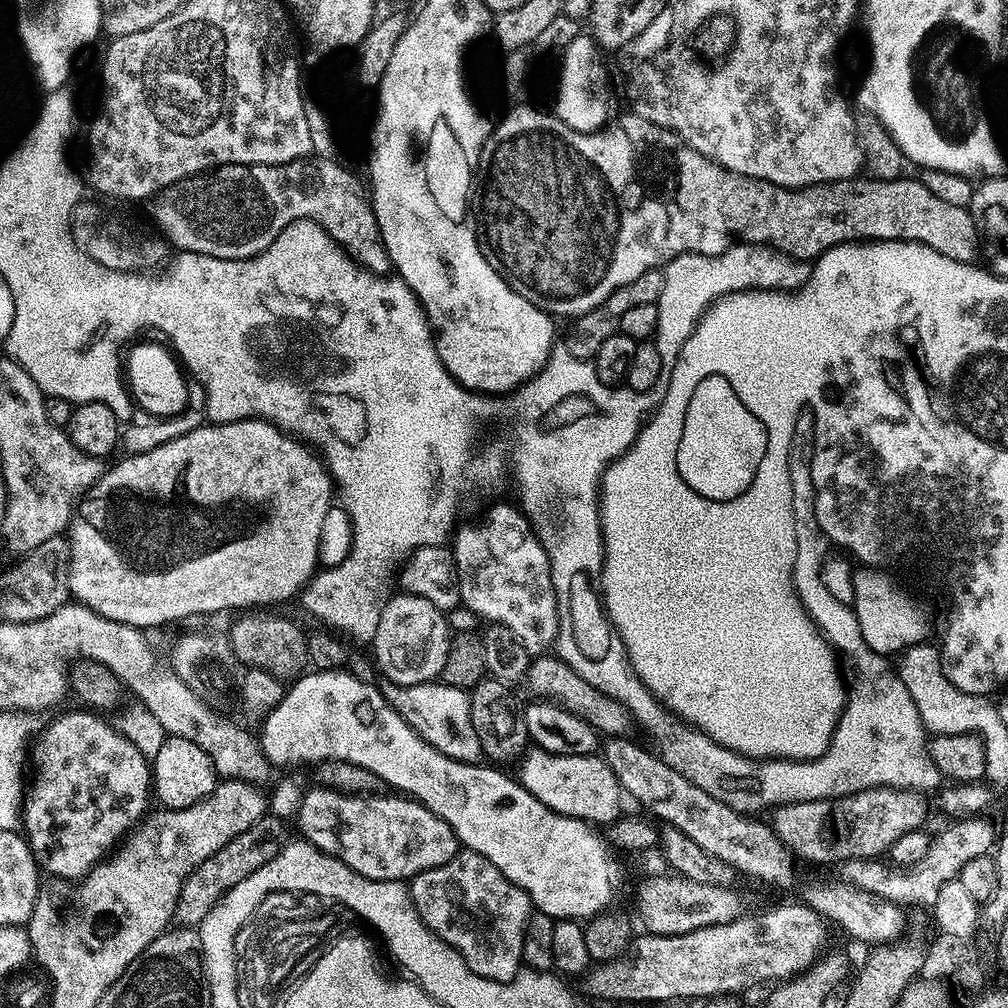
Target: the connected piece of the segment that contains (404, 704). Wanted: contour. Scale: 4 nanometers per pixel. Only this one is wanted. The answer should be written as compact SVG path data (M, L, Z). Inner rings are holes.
M443 682L427 684L393 684L383 685L384 697L388 705L412 727L422 739L434 750L454 758L458 762L480 764L484 751L478 742L478 734L474 734L474 726L470 722L469 693L463 688L455 688Z

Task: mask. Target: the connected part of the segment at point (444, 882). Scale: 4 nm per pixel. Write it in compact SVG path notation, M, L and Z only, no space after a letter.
M461 850L450 862L412 877L410 895L424 927L454 946L471 972L508 984L522 971L522 944L534 905L494 862L477 852Z

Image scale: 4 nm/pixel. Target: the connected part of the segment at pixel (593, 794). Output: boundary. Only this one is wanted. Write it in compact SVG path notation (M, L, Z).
M532 746L523 753L519 764L518 779L522 787L534 794L534 798L538 798L538 802L542 802L550 810L575 820L583 820L584 823L593 826L611 826L615 820L620 819L622 791L618 778L614 776L603 755L550 754L546 750Z

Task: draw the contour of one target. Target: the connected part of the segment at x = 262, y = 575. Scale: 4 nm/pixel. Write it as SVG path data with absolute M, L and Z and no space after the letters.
M253 418L251 420L234 420L231 424L217 424L212 422L207 426L194 429L193 432L182 434L178 438L174 438L170 442L166 442L162 446L150 450L146 454L138 454L137 456L128 454L123 458L125 460L118 461L113 468L111 465L105 471L104 475L100 477L100 481L85 494L84 499L76 505L76 510L72 517L70 525L70 539L72 542L70 593L79 603L85 604L87 608L94 610L98 614L102 614L102 618L110 618L114 622L122 622L132 628L149 630L148 628L156 628L159 624L172 624L175 620L184 620L187 616L204 616L207 612L224 612L227 608L252 610L255 609L252 608L255 604L280 604L283 600L290 599L291 596L299 597L303 593L308 581L312 579L318 568L318 565L316 565L316 555L320 552L320 535L324 532L324 523L328 520L328 511L332 508L332 492L334 496L332 473L328 471L323 459L305 441L277 428L274 424L269 424L266 420Z

